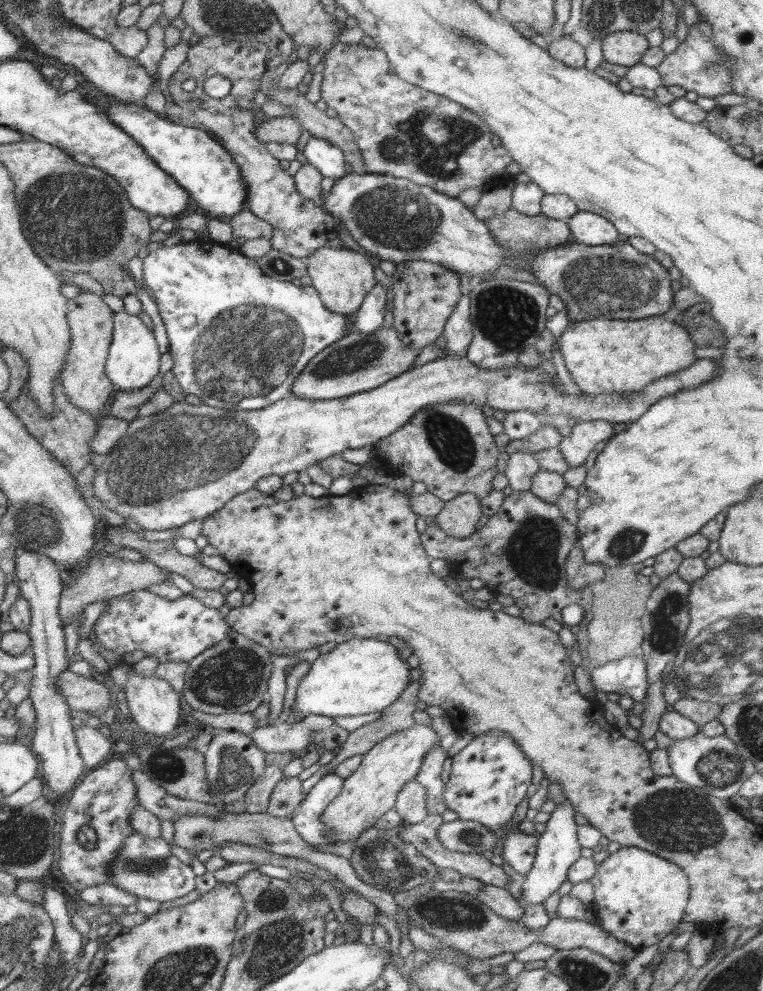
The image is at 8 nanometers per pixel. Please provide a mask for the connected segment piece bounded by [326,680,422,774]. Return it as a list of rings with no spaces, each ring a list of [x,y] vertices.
[[[418,681],[410,684],[401,696],[388,708],[380,713],[377,720],[354,730],[341,745],[340,752],[327,765],[326,774],[334,774],[336,768],[347,759],[369,752],[384,738],[411,728],[415,721],[413,713],[417,710],[415,703],[419,701],[417,691],[422,684]]]

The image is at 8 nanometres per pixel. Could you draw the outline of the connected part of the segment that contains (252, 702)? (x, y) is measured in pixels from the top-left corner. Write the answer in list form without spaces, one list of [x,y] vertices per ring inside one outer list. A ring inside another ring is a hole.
[[[231,631],[226,640],[204,650],[188,662],[180,696],[194,711],[210,715],[252,713],[267,700],[272,673],[272,653],[258,642]]]

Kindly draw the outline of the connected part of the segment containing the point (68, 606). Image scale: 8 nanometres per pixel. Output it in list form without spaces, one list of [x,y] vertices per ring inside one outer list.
[[[114,554],[94,556],[71,584],[63,588],[59,600],[59,615],[62,626],[74,622],[84,615],[84,607],[88,603],[100,602],[112,597],[122,596],[127,592],[143,592],[152,584],[168,582],[168,571],[150,561],[130,562],[116,558]]]

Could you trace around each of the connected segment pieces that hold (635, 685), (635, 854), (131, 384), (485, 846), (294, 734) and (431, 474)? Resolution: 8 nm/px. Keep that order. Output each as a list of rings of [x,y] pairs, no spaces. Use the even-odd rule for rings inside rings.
[[[622,658],[622,660],[614,660],[614,662],[608,662],[602,666],[596,667],[591,674],[592,683],[597,690],[600,698],[603,698],[604,694],[617,693],[620,696],[626,695],[632,697],[634,701],[642,701],[645,703],[647,682],[647,668],[646,661],[642,658]]]
[[[621,847],[617,852],[610,853],[608,857],[597,865],[595,875],[589,880],[593,884],[595,907],[595,922],[609,935],[620,942],[625,942],[635,949],[648,948],[658,944],[667,934],[673,932],[682,922],[685,908],[689,898],[688,878],[678,868],[665,858],[638,847]]]
[[[126,311],[114,313],[112,341],[105,362],[105,372],[116,391],[142,390],[142,387],[158,375],[160,356],[152,330],[148,329],[138,316]]]
[[[456,820],[446,822],[438,830],[438,839],[444,847],[463,853],[481,854],[493,850],[500,839],[480,822]]]
[[[310,714],[294,723],[285,721],[279,725],[258,728],[249,736],[265,753],[296,753],[307,749],[316,734],[332,730],[335,725],[337,723],[332,718]]]
[[[446,401],[424,407],[416,411],[404,426],[398,428],[390,436],[376,441],[374,447],[386,456],[383,467],[387,469],[389,475],[394,478],[409,476],[414,482],[423,482],[428,491],[443,501],[452,500],[466,493],[472,493],[482,500],[492,492],[494,476],[499,474],[496,462],[498,462],[501,448],[494,442],[482,408],[474,403],[466,403],[466,401],[460,401],[460,403]]]

